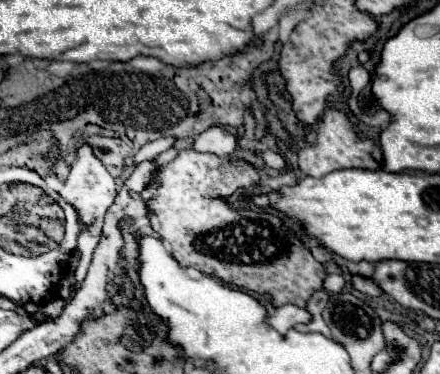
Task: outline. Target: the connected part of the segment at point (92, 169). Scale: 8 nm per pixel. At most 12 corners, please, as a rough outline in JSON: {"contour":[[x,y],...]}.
{"contour":[[83,143],[59,191],[87,225],[79,237],[79,289],[117,185]]}

